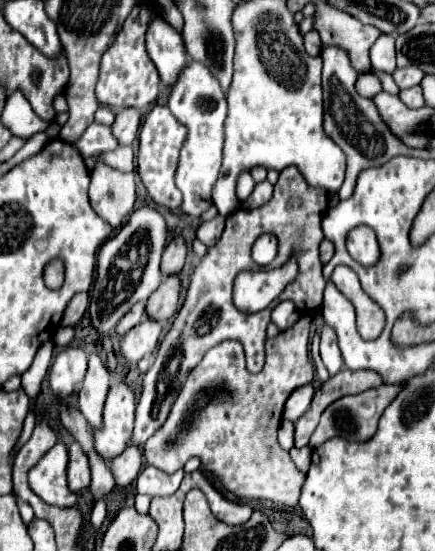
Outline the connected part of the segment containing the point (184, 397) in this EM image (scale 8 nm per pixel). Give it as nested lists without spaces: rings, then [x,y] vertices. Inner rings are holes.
[[[302,314],[292,328],[274,338],[266,338],[266,364],[258,374],[246,370],[244,348],[238,340],[224,340],[210,348],[202,362],[188,374],[164,426],[142,446],[146,464],[166,474],[174,474],[184,468],[192,456],[198,456],[202,470],[214,484],[228,492],[232,500],[272,502],[278,508],[294,508],[306,476],[294,466],[290,454],[280,448],[276,432],[288,396],[314,380],[314,364],[308,358],[310,322],[312,316]],[[218,384],[224,384],[226,392],[208,396],[208,402],[190,418],[190,404],[202,390],[216,388]]]

